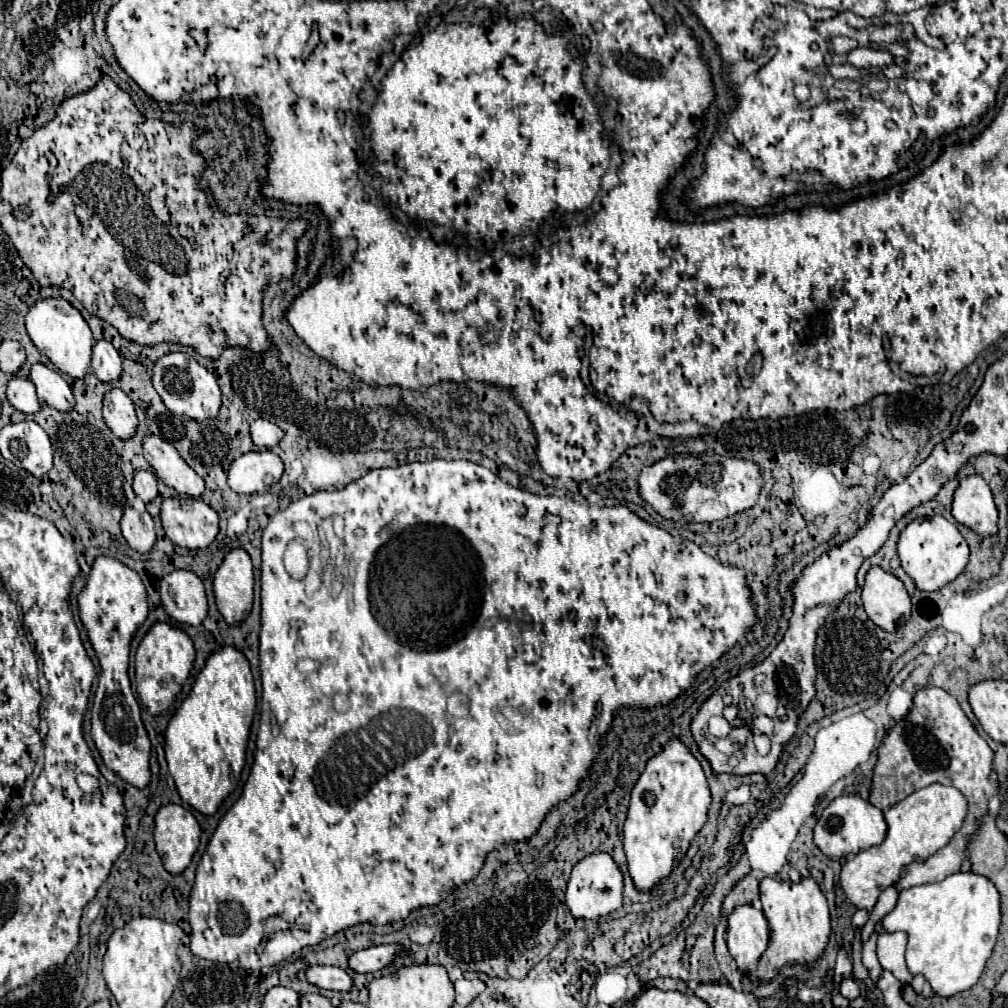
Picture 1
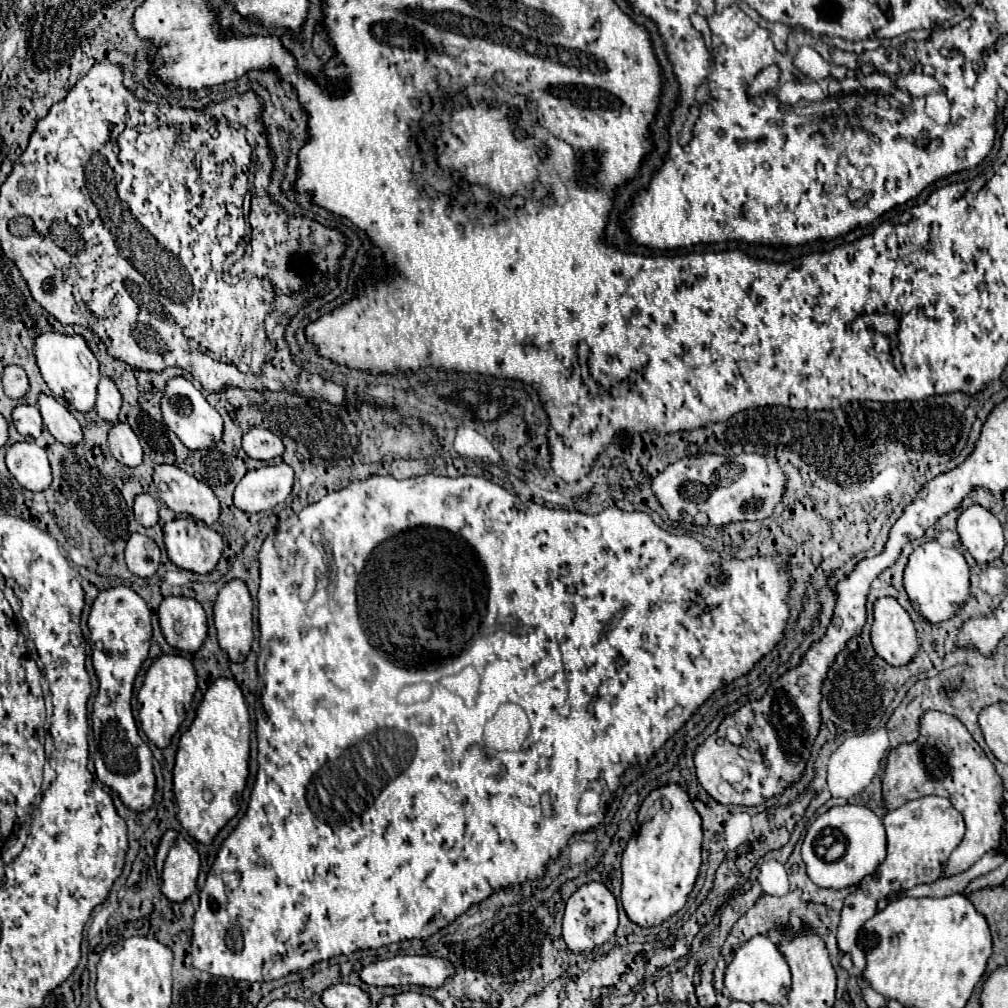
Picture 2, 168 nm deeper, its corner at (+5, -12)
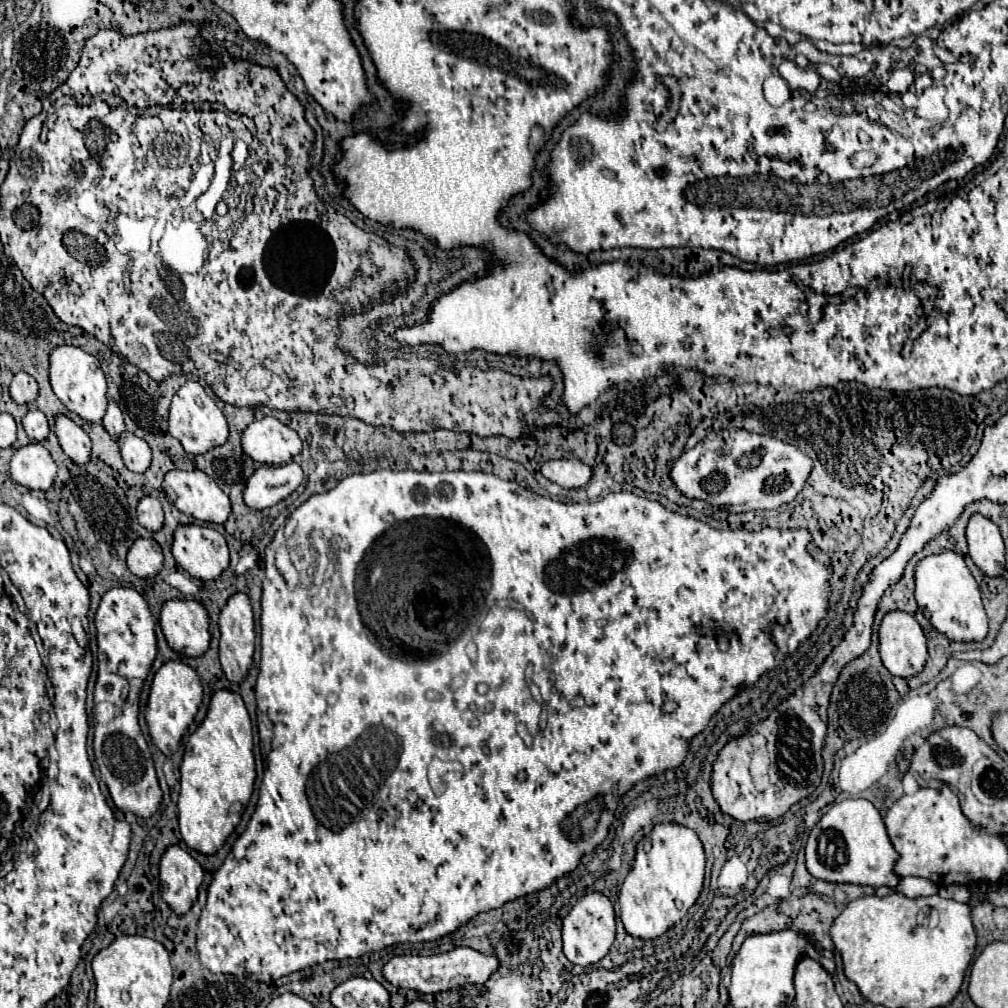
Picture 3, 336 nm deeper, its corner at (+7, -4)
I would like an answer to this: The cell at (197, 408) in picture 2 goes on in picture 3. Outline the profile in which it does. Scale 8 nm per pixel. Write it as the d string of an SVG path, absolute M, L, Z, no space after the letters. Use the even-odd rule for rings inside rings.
M187 380L173 396L169 406L169 434L175 436L185 452L189 454L203 454L211 450L213 446L219 446L227 440L229 428L223 412L217 408L217 404L207 396L203 386L195 380Z

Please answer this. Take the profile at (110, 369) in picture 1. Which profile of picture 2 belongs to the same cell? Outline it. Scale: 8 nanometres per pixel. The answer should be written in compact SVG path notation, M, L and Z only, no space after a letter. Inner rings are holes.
M101 378L99 392L97 392L97 414L109 422L115 424L121 410L121 394L117 386L109 378Z

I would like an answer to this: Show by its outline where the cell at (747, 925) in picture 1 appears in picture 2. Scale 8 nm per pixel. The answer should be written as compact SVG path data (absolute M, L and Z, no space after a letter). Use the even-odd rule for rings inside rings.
M755 936L743 946L735 950L733 962L727 966L725 972L725 988L729 990L731 1000L755 1004L755 1002L767 1002L771 1006L781 1006L787 1002L791 986L791 972L787 966L785 956L781 954L779 946L773 944L767 936Z

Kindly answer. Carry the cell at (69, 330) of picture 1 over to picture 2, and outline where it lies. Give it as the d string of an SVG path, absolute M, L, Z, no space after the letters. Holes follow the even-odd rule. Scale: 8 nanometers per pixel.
M45 332L35 342L35 358L41 368L43 380L51 388L53 396L63 398L77 412L89 412L95 408L97 384L101 380L99 362L81 336L63 336L59 332Z

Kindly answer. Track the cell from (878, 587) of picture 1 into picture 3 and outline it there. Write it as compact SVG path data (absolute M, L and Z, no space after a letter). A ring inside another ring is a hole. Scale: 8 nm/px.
M903 610L887 612L879 626L879 652L891 674L915 676L927 660L925 634L917 620Z

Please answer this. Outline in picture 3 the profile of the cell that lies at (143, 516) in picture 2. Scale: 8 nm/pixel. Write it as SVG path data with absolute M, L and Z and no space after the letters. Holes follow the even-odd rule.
M145 496L139 500L137 504L137 518L139 518L139 524L143 528L147 528L149 532L155 532L155 530L161 530L163 526L163 506L157 498L151 498L151 496Z

